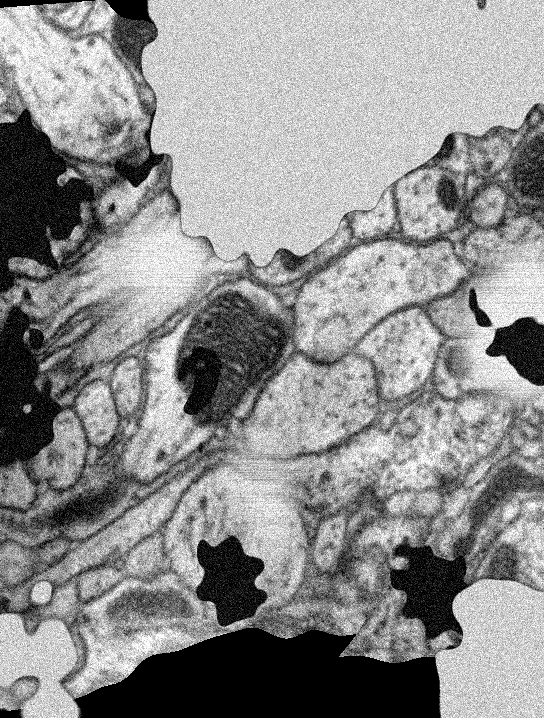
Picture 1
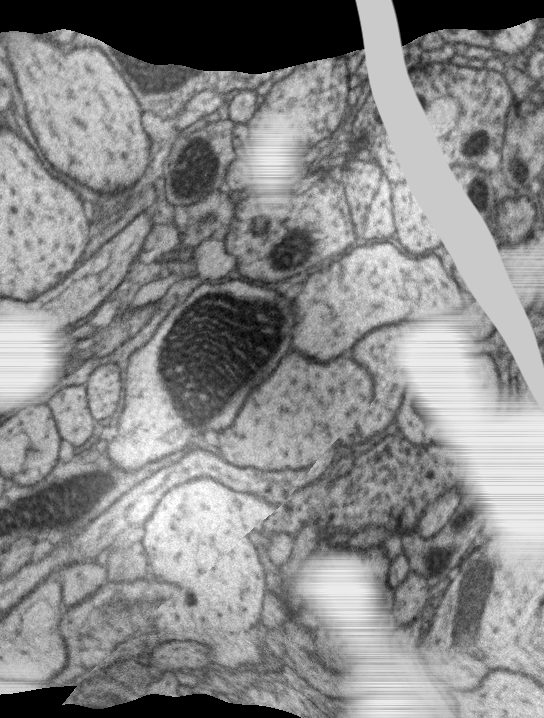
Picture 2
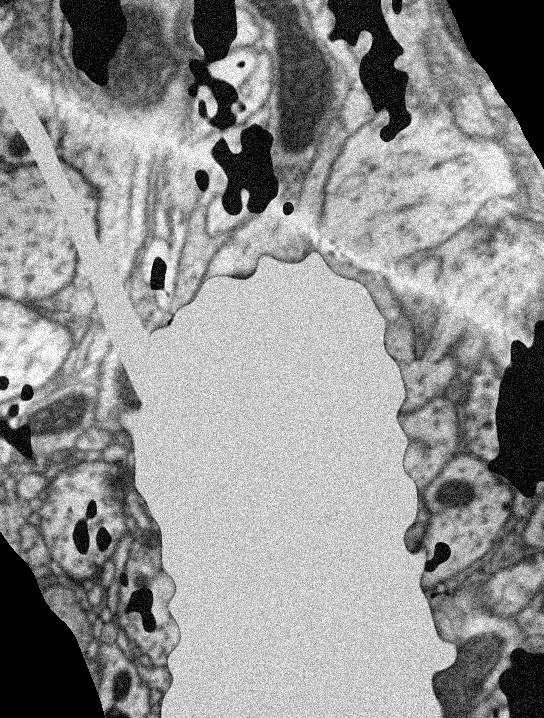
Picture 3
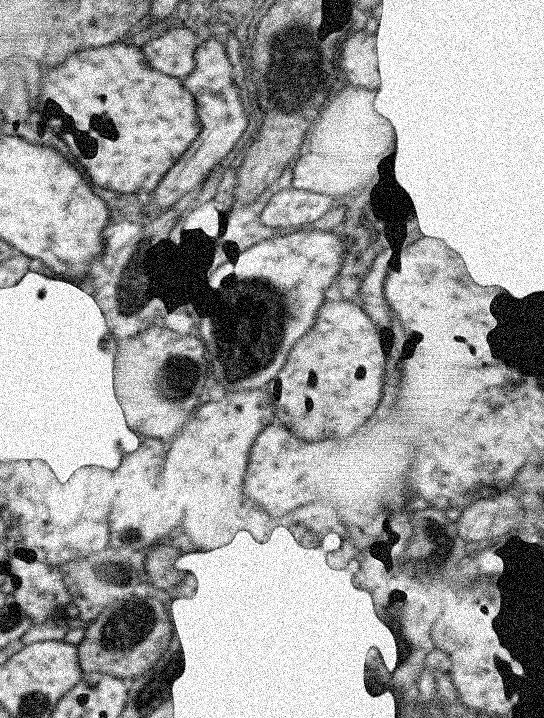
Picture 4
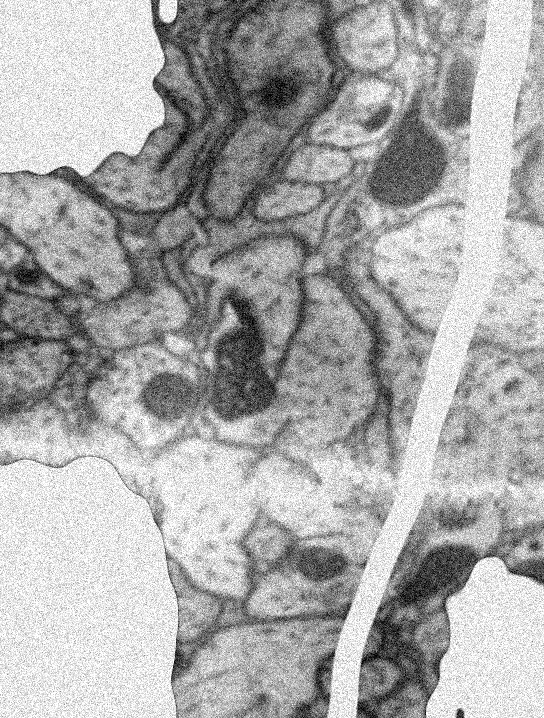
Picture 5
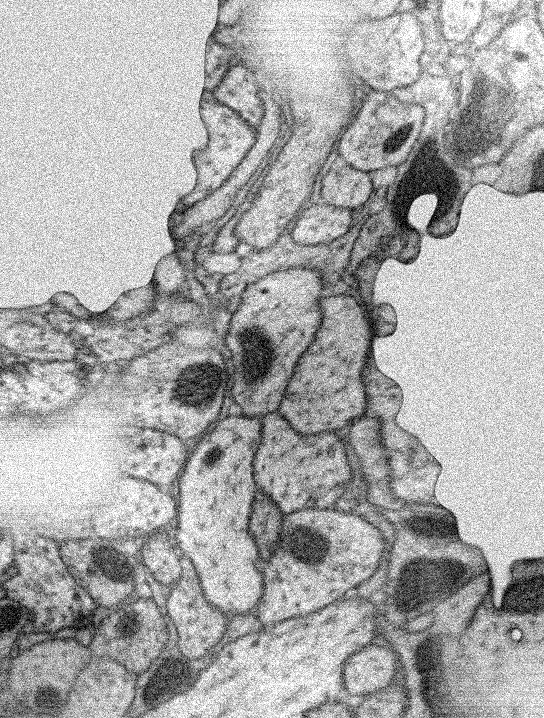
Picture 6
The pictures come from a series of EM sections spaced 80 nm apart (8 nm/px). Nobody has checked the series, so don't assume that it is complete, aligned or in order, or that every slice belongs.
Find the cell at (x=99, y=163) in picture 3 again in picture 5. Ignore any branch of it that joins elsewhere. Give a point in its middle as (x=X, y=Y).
(x=171, y=72)

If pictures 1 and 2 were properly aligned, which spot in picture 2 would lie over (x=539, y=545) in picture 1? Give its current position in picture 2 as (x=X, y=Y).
(x=513, y=563)

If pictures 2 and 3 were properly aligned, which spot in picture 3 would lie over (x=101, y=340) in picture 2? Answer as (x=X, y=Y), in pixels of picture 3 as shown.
(x=178, y=232)

